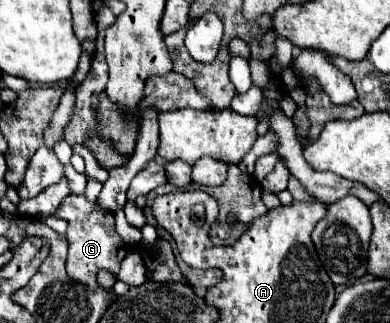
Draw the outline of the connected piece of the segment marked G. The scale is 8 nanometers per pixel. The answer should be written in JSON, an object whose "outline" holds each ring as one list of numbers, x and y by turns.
{"outline":[[68,196,60,202,56,216,68,222,66,238,70,244,68,250,68,276,90,290,98,290,98,272,108,270,114,276,120,270,120,262,126,256,126,244,116,232,114,226,114,214,108,214,108,210,100,210,100,206,88,202,84,196]]}

